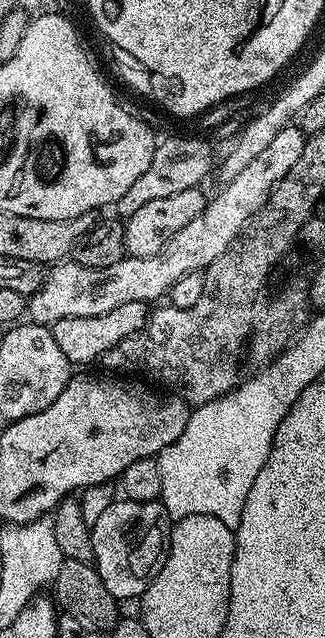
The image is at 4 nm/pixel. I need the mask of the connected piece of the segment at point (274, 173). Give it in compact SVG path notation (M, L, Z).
M291 123L276 134L272 143L236 175L236 179L225 182L215 197L207 200L204 211L187 223L156 255L147 257L123 257L120 263L112 267L93 269L78 265L73 259L55 264L46 274L46 281L28 299L28 317L35 325L47 327L60 319L72 319L84 315L104 315L124 303L144 301L153 303L157 297L165 298L176 279L184 275L205 271L209 265L238 240L240 234L249 225L251 219L268 203L270 193L288 175L288 171L300 159L306 146L307 134L297 124Z

